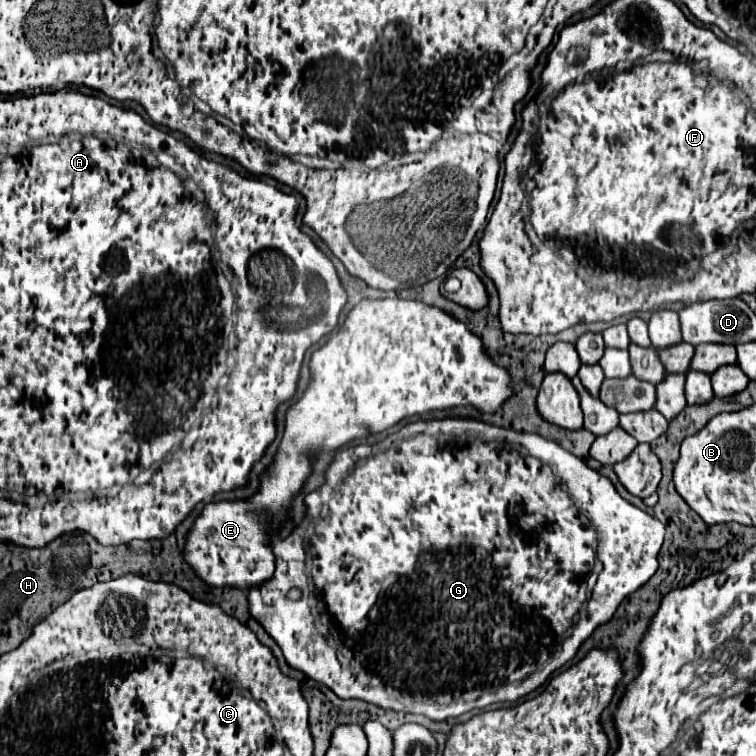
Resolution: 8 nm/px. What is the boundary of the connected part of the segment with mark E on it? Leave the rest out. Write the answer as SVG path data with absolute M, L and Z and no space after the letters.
M361 301L347 315L345 325L341 325L337 333L333 333L329 341L313 353L311 369L313 381L307 393L301 397L301 403L293 405L287 413L287 427L277 463L261 479L259 493L249 501L219 501L207 505L203 509L203 515L195 521L191 533L187 535L185 561L193 565L197 575L213 587L233 585L247 591L249 587L259 587L263 581L271 579L275 571L275 555L269 547L271 531L281 525L283 509L289 507L293 493L299 491L299 485L307 481L309 453L317 453L321 449L338 449L351 442L351 439L363 439L369 433L385 431L403 419L435 409L473 405L483 413L493 413L511 395L511 387L507 385L507 371L499 369L499 365L495 365L483 353L483 343L479 341L479 337L467 331L461 321L455 321L455 317L421 301Z

